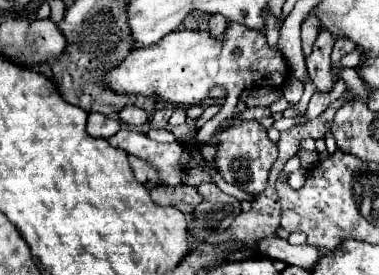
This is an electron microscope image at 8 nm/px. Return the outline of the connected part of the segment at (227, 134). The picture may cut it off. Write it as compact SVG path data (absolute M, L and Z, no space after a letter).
M243 121L239 125L229 125L215 135L215 167L227 183L237 185L249 195L257 195L267 187L269 169L277 159L277 145L267 137L267 131L257 121Z

